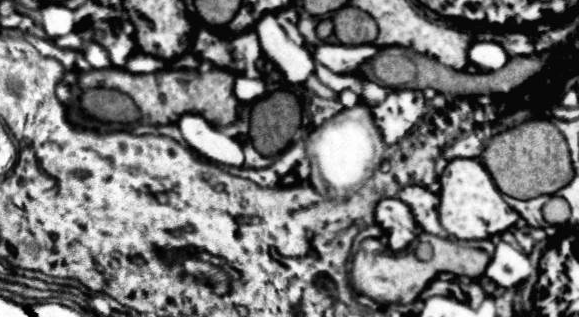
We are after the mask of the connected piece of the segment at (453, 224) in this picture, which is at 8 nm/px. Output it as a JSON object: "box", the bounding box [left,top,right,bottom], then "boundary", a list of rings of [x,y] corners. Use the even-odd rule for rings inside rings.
{"box":[439,159,519,239],"boundary":[[[453,159],[439,177],[439,183],[439,221],[457,239],[489,239],[507,231],[519,219],[519,213],[503,201],[501,191],[479,159]]]}

